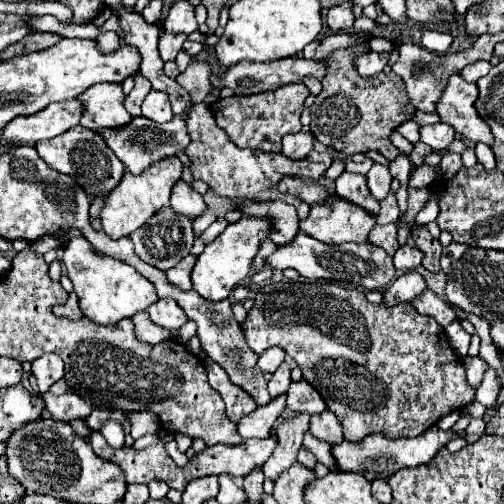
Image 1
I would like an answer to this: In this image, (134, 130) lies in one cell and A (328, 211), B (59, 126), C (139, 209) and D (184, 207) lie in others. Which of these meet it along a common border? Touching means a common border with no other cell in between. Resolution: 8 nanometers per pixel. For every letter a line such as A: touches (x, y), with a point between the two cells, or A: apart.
A: apart
B: apart
C: touches (149, 166)
D: apart

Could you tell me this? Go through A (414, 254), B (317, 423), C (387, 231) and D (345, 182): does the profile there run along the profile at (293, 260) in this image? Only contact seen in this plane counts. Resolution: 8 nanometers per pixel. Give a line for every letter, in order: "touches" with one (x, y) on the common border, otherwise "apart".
A: touches (393, 264)
B: apart
C: touches (380, 248)
D: apart

